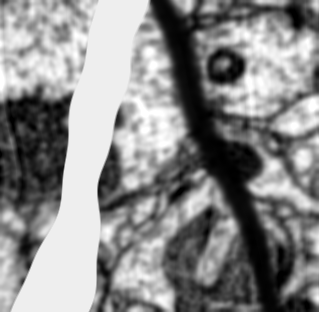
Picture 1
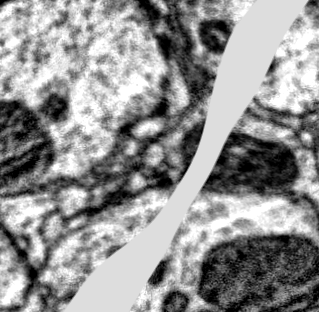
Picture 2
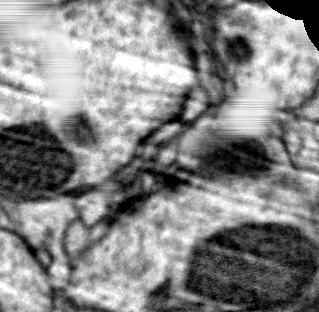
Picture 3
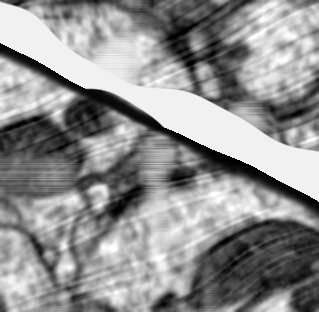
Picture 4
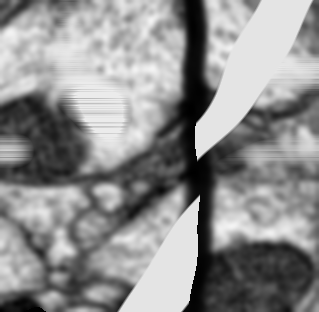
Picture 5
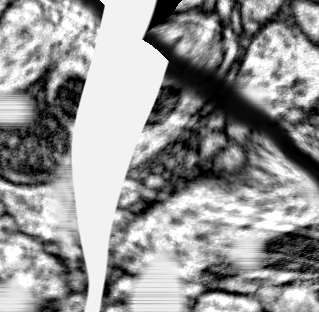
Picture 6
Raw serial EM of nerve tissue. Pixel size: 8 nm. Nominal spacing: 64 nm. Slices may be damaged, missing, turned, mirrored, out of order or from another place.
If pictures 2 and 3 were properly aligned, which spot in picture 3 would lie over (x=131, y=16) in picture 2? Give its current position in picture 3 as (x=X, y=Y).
(x=156, y=30)

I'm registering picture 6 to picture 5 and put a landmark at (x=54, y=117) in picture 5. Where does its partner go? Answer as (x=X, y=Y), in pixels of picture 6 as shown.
(x=47, y=109)

